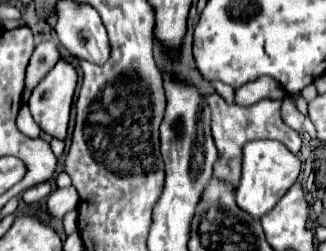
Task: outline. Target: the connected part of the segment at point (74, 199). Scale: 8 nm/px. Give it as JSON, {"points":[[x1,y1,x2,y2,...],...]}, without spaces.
{"points":[[68,186,68,188,54,188,48,196,48,214,54,218,64,218,66,212,78,206,78,192]]}

